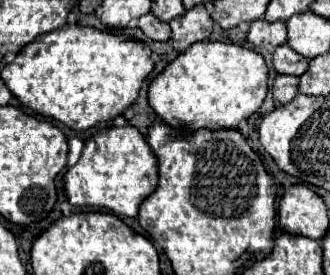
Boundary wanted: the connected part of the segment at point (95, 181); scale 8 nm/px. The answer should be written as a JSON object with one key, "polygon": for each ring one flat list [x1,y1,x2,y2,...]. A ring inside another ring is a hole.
{"polygon":[[130,124,108,126,94,134,80,154,80,160,64,174,64,190,72,206,106,208,118,216,136,216,138,206,158,184,158,160,144,136]]}

